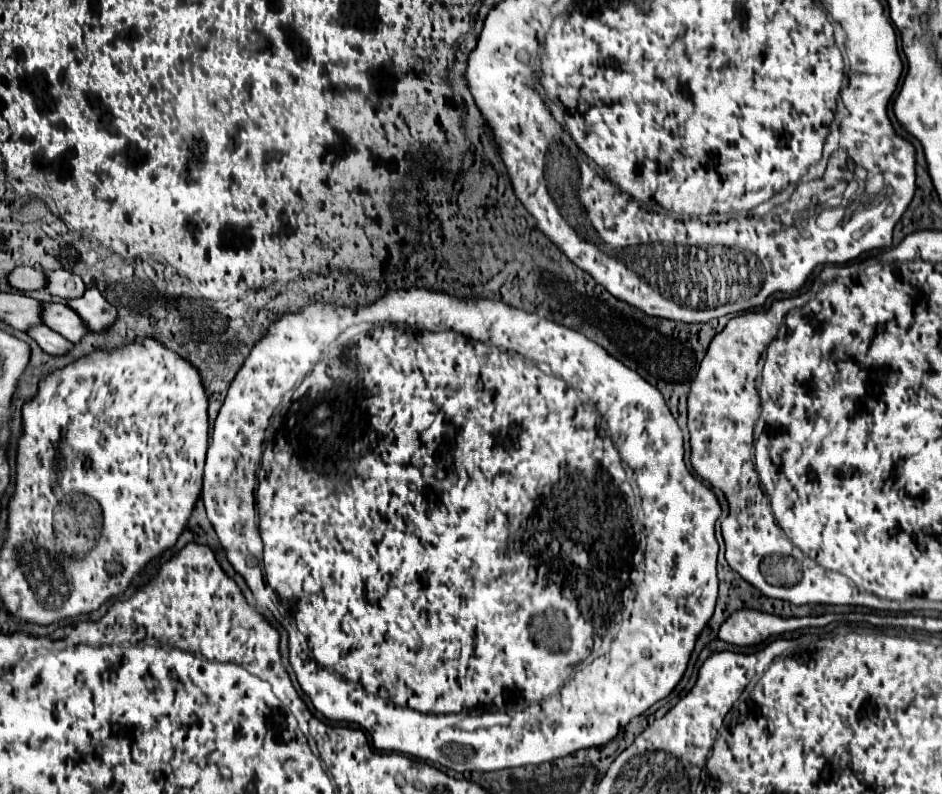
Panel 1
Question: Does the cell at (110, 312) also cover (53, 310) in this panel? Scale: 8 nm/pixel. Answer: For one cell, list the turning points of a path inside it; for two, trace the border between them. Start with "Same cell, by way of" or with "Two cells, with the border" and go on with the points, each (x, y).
Two cells, with the border (66, 303), (78, 313), (82, 321), (86, 322), (91, 332)

